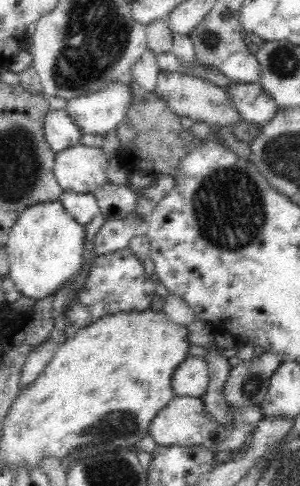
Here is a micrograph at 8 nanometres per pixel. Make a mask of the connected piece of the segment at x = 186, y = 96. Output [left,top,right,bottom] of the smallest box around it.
[154,69,241,125]

